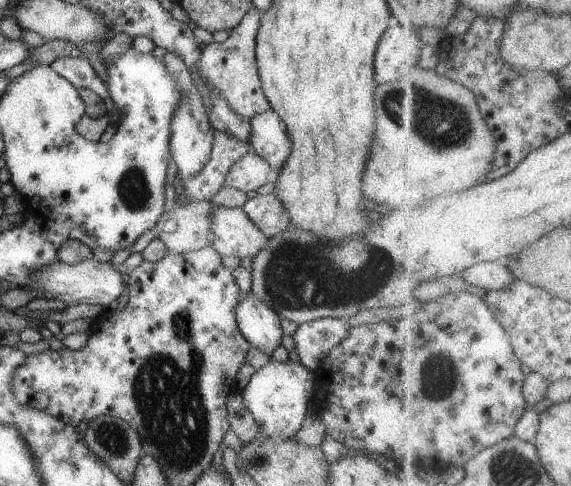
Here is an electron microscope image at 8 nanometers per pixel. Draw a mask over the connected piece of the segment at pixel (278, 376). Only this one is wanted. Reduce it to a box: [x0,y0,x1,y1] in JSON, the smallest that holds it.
[241,360,318,443]

